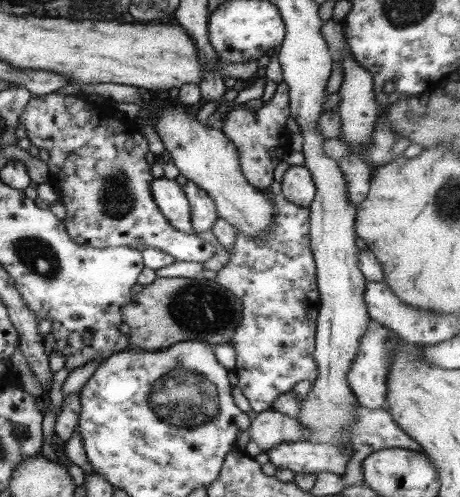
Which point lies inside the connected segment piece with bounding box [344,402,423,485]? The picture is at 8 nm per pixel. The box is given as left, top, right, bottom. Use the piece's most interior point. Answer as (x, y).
(371, 430)

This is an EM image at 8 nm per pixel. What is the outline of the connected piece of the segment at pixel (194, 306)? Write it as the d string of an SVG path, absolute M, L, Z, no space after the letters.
M160 278L143 286L132 301L121 308L123 322L130 326L126 349L157 351L185 340L210 344L229 343L241 321L241 300L216 280L201 278Z

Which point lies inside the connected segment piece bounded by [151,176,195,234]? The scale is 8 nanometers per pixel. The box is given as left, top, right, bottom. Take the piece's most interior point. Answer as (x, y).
(170, 197)

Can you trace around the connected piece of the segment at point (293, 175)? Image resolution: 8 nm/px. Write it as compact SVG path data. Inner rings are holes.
M304 165L290 166L280 184L284 198L296 206L309 207L316 194L312 175Z

